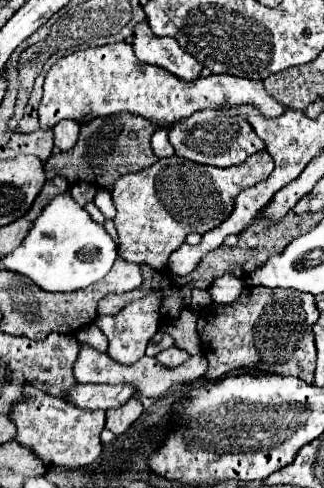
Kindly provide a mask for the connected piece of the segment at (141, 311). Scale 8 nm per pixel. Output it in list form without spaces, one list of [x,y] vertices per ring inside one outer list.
[[[153,291],[153,293],[145,295],[143,299],[131,301],[117,315],[101,315],[95,321],[95,325],[107,335],[107,339],[109,339],[107,353],[115,361],[119,361],[123,365],[131,365],[139,357],[145,355],[147,343],[151,341],[151,337],[157,333],[157,327],[159,327],[159,309],[161,309],[161,303],[163,303],[163,295],[159,291]]]

